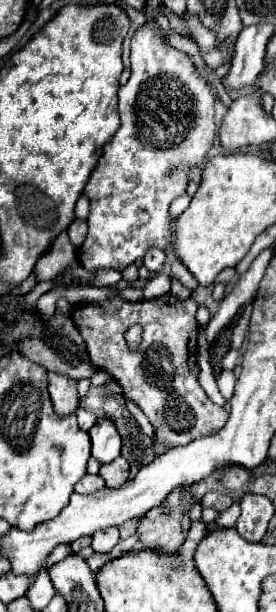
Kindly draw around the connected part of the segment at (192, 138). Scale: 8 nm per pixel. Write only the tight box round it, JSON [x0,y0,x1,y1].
[79,23,215,273]

